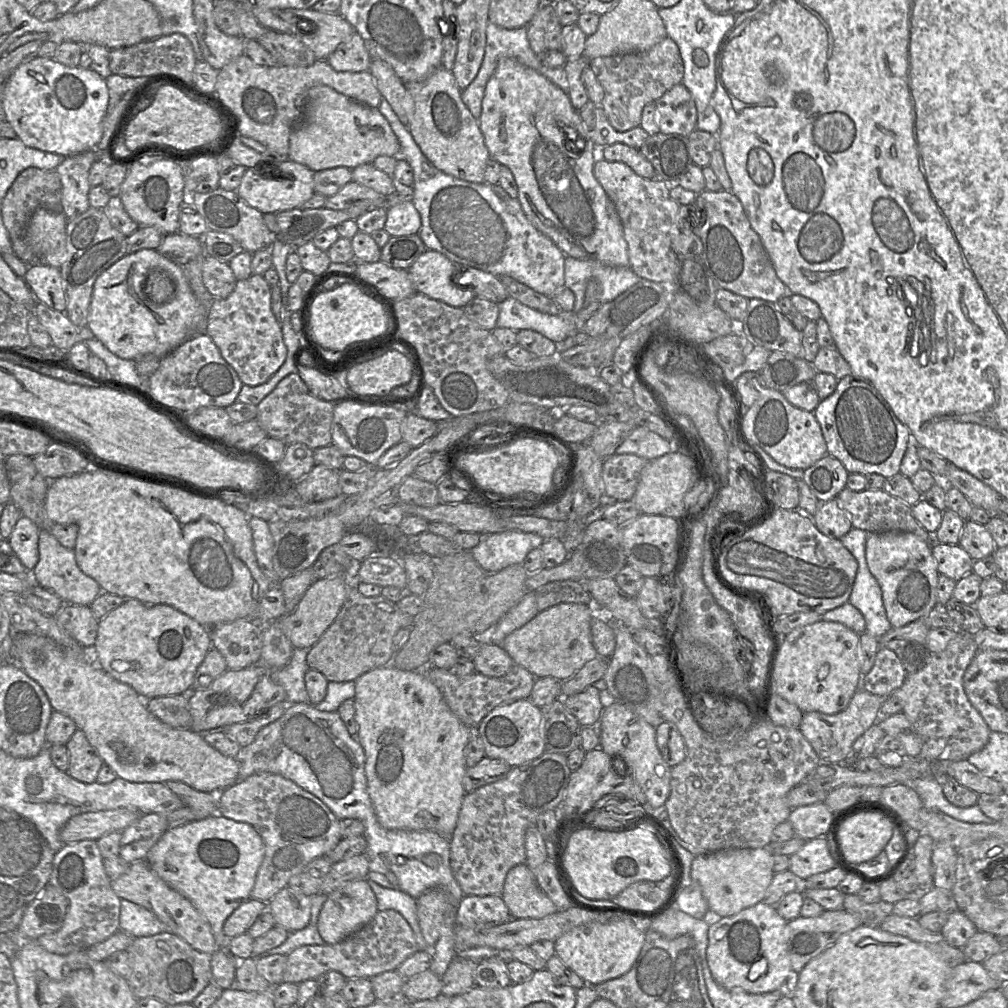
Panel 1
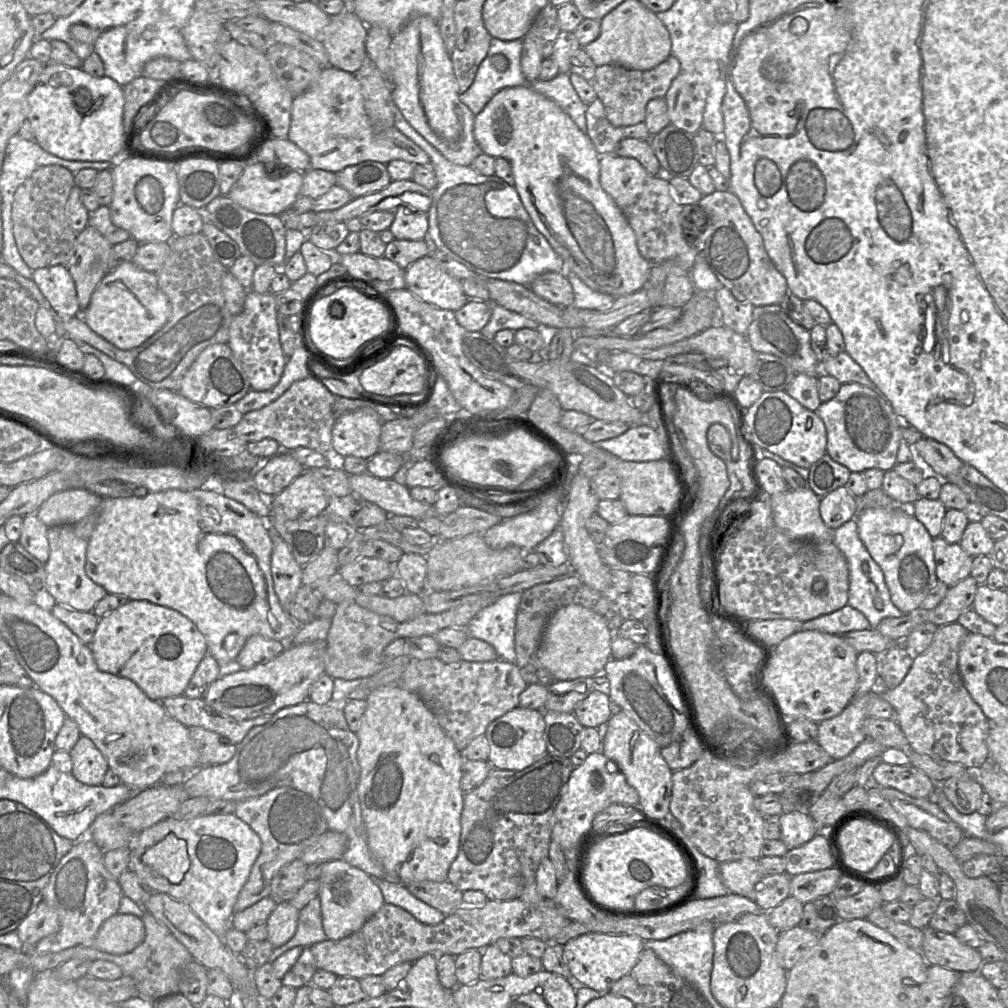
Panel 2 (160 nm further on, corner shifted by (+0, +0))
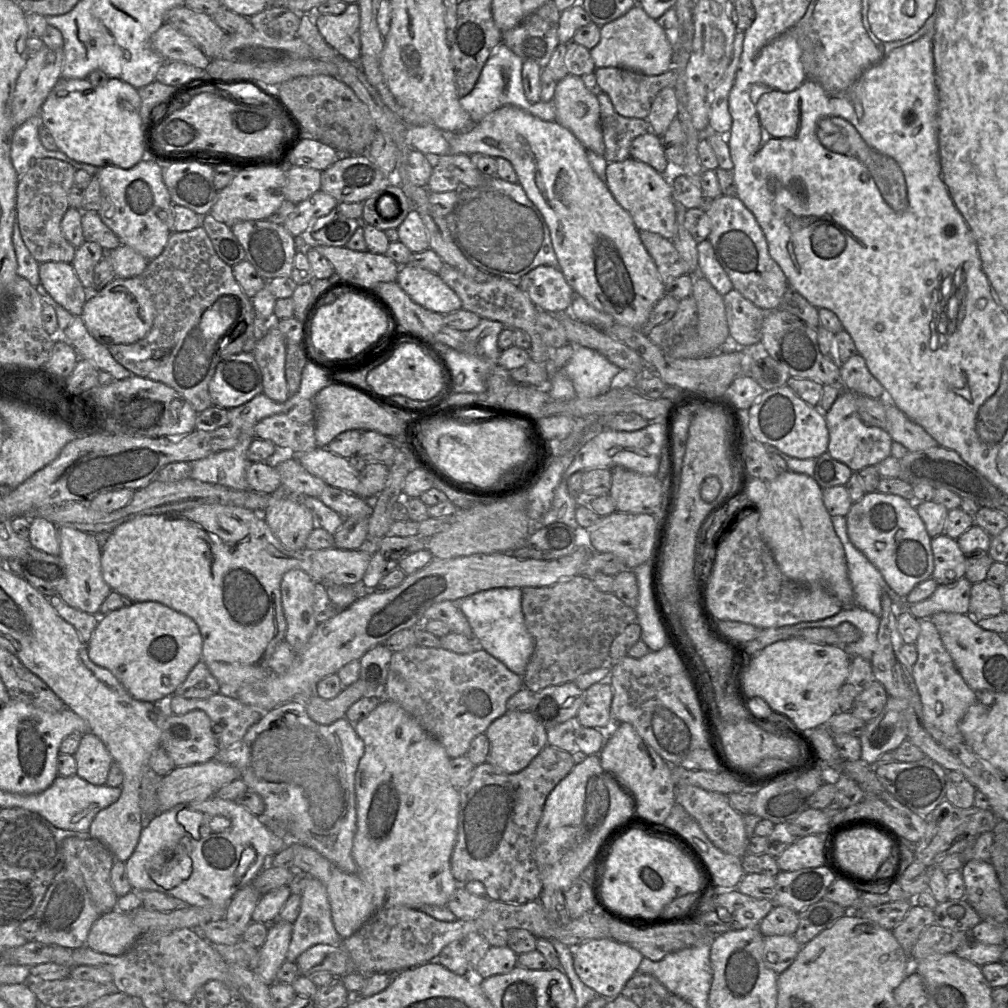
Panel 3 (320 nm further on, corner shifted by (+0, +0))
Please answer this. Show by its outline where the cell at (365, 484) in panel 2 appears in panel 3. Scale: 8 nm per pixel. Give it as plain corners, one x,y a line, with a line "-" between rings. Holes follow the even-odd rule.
323,447
296,453
295,456
307,471
322,479
327,485
356,494
360,473
349,464
348,458

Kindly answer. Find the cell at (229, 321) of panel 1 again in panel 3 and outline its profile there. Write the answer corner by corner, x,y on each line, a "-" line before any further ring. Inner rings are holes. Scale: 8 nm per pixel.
271,320
271,328
262,339
256,342
252,354
261,370
262,393
275,402
283,403
289,399
285,374
286,341
276,325
277,321
279,320

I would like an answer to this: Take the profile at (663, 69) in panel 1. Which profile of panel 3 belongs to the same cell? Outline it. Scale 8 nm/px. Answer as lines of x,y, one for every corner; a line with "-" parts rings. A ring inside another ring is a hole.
615,67
597,68
594,72
598,85
610,97
616,112
627,118
646,119
658,92
665,87
673,86
676,79
672,68
660,75
645,75

